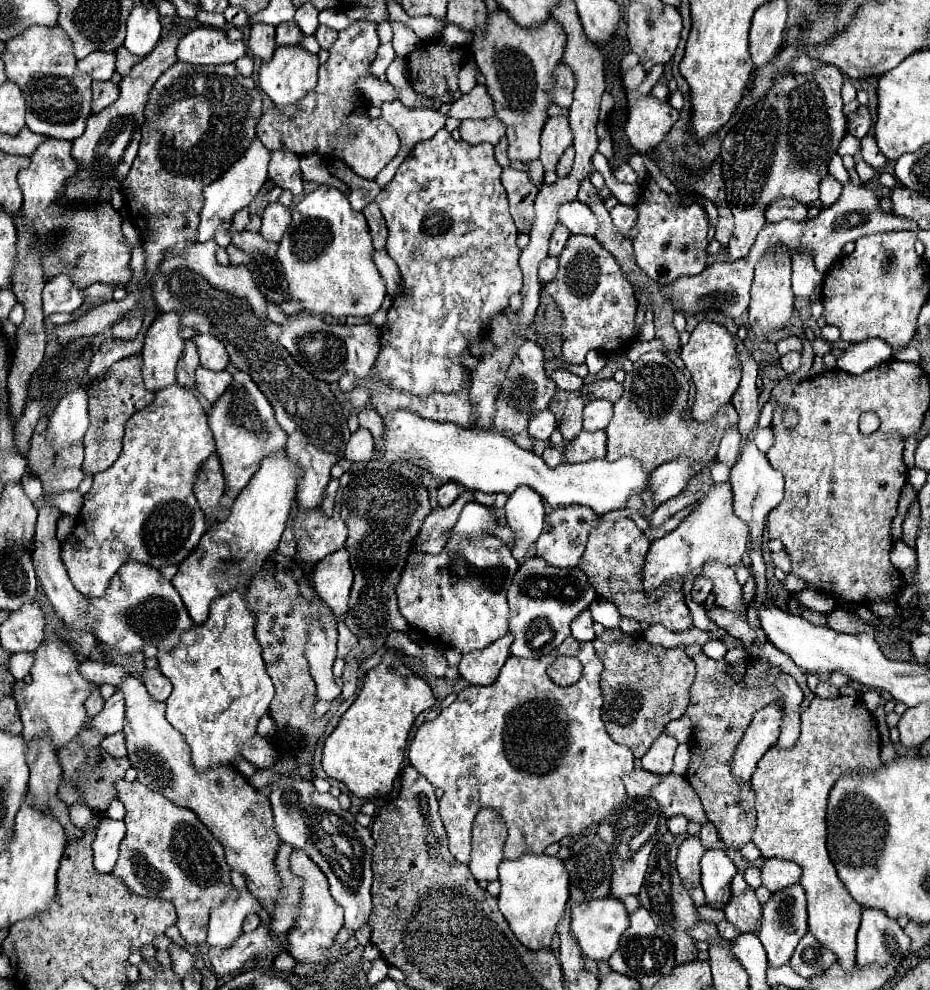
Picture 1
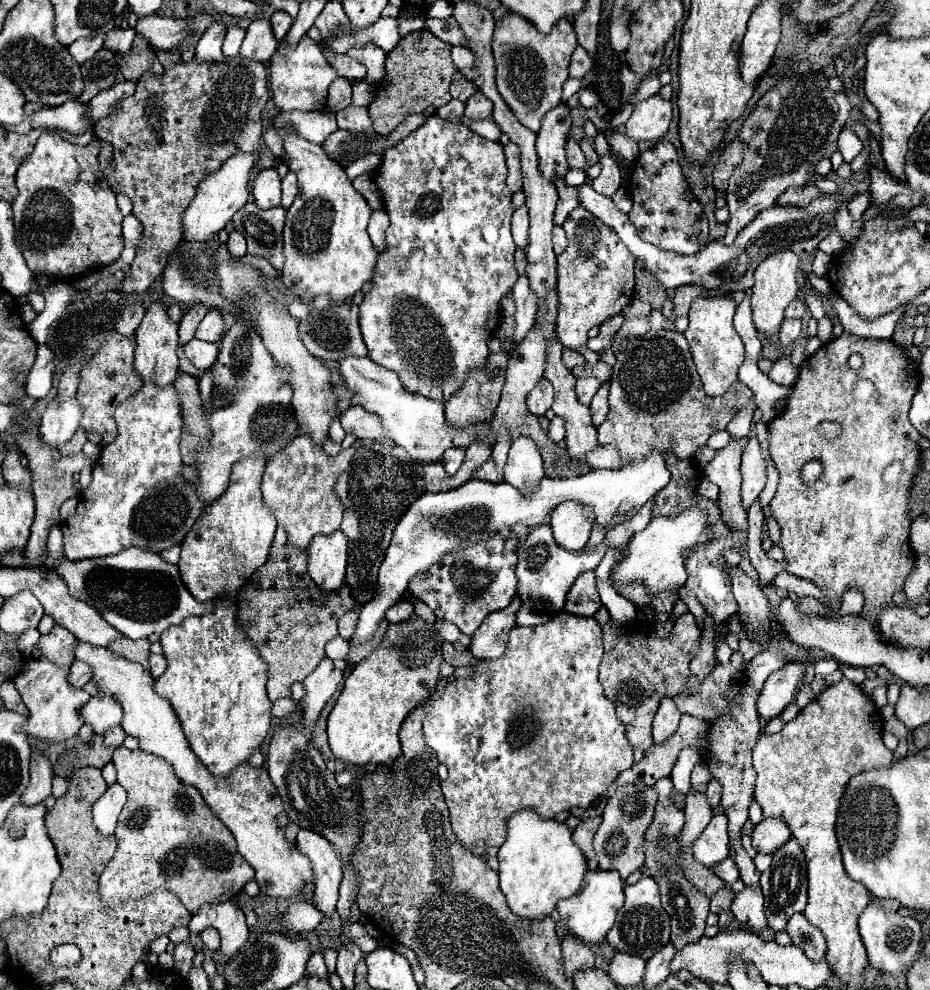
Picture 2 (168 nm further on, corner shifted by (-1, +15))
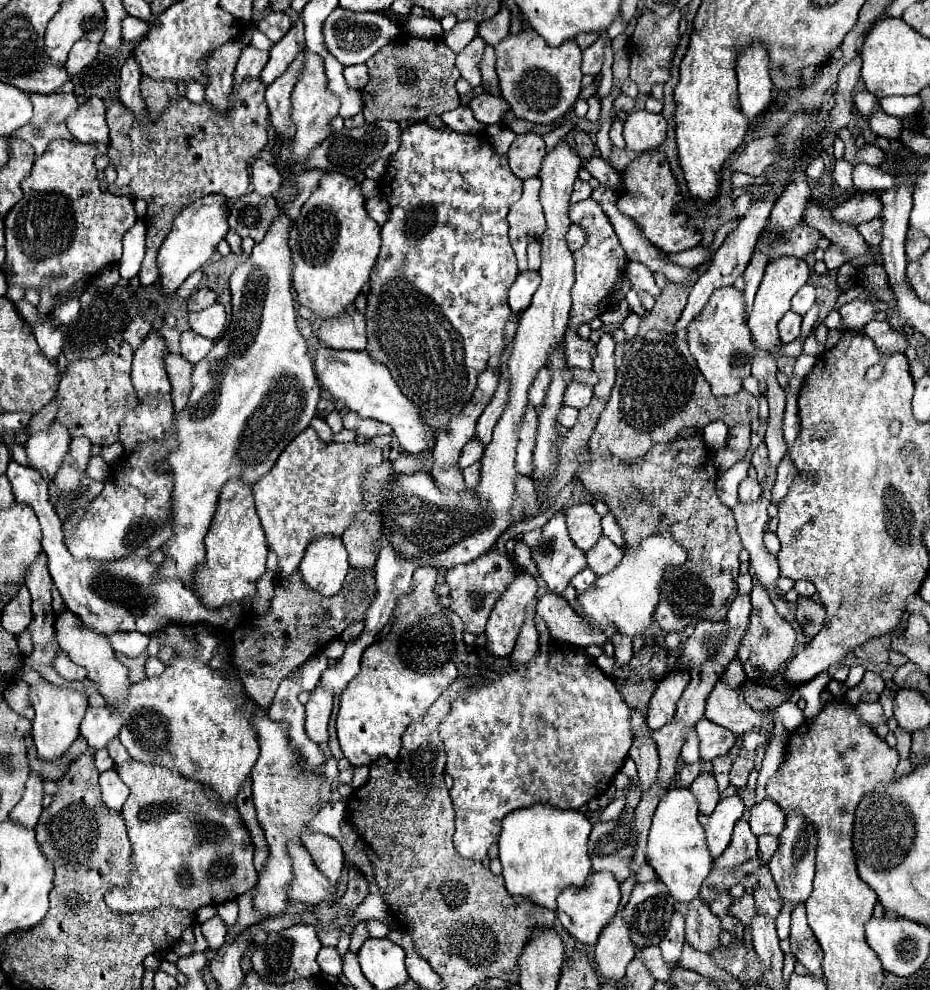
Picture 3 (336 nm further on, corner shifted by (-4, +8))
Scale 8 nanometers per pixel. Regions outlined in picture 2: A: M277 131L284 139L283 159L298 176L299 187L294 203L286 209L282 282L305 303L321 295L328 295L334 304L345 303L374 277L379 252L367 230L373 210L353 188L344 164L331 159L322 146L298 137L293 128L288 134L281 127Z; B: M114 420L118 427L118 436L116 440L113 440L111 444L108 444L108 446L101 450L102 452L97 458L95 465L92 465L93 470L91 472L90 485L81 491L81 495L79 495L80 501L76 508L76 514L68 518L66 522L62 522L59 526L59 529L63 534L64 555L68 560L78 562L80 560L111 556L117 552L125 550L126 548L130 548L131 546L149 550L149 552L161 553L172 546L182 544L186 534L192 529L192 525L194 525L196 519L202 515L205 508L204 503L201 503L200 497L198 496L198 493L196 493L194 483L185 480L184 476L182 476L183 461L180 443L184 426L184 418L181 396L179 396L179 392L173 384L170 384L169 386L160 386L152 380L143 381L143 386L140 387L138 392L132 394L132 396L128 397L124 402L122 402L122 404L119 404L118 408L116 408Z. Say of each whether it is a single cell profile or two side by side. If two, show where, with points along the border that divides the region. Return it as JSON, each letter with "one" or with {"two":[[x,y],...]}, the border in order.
{"A":"one","B":"one"}

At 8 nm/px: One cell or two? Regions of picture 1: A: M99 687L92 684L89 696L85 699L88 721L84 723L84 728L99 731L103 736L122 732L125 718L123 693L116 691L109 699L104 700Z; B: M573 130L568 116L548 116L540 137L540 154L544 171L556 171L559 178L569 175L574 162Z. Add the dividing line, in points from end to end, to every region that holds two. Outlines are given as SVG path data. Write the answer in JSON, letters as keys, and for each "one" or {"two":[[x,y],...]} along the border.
{"A":{"two":[[105,700],[102,708],[89,721],[90,727]]},"B":{"two":[[571,146],[558,158],[556,170]]}}

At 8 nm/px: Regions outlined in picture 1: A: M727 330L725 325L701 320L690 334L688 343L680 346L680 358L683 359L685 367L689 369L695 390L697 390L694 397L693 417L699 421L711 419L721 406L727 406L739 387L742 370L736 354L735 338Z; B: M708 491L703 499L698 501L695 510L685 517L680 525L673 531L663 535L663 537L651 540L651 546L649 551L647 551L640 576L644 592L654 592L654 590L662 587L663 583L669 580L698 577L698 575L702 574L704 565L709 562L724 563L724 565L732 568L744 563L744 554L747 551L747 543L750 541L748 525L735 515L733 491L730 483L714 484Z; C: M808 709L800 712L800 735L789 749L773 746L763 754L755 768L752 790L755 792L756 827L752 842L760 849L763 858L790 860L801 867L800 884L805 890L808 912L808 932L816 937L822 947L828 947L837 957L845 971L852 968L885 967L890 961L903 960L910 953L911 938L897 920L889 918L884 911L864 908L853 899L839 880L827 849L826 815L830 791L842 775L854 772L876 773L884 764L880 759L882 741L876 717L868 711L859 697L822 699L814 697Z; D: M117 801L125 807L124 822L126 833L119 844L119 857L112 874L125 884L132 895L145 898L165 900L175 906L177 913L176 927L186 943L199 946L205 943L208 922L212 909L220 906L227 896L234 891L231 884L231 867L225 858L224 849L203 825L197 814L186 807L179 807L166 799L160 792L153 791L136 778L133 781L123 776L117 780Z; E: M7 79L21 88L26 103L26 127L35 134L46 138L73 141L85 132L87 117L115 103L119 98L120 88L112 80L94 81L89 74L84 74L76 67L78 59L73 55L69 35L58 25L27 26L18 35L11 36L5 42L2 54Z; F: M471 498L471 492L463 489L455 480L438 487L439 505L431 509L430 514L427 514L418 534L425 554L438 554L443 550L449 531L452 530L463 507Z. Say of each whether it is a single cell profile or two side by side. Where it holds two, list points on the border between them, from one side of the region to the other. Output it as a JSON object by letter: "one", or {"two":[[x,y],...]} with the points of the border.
{"A":"one","B":"one","C":{"two":[[864,908],[861,911],[861,918],[855,935],[856,965]]},"D":"one","E":{"two":[[92,80],[90,83],[90,110],[92,112]]},"F":{"two":[[463,489],[449,505],[439,505]]}}

